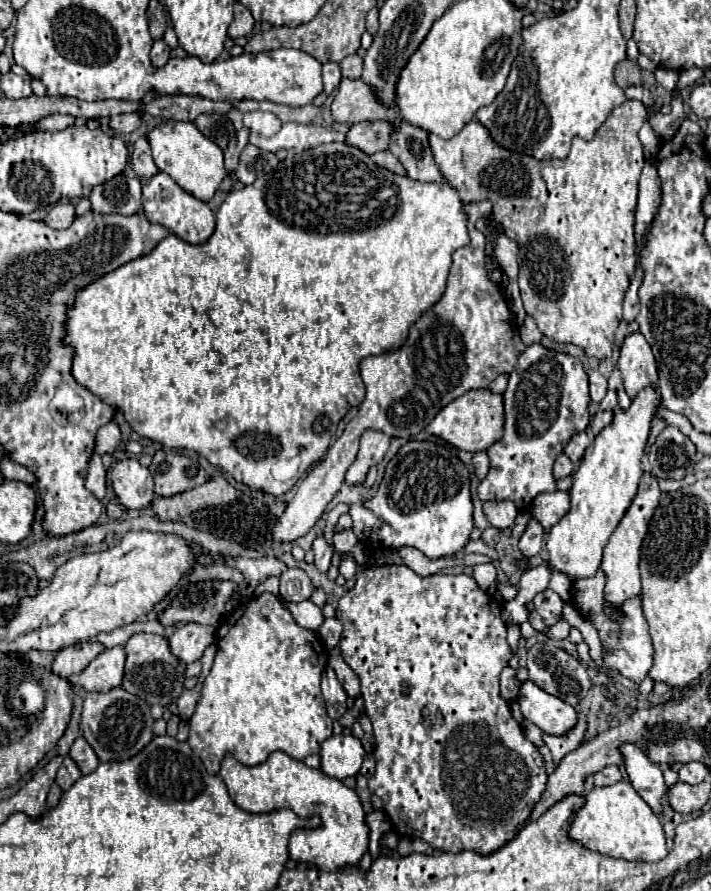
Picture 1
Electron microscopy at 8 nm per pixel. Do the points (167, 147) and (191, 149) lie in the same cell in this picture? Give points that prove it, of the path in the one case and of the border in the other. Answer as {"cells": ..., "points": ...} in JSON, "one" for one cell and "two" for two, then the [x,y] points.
{"cells":"one","points":[[180,144]]}

